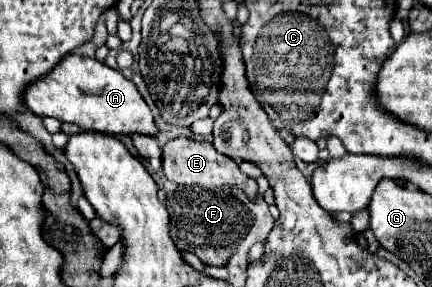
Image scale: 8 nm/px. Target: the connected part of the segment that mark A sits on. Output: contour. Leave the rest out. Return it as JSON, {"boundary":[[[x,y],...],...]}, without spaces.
{"boundary":[[[65,57],[65,61],[57,65],[55,73],[49,73],[49,77],[43,77],[41,81],[35,81],[33,85],[29,85],[29,89],[25,89],[25,103],[27,109],[39,117],[55,117],[61,123],[75,123],[85,131],[111,135],[139,133],[151,137],[159,131],[153,121],[153,113],[143,101],[135,83],[123,77],[121,71],[111,69],[91,57]]]}

